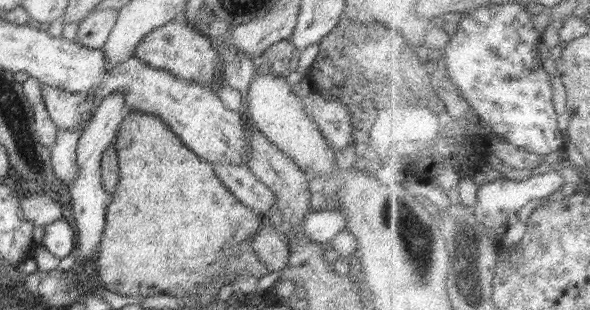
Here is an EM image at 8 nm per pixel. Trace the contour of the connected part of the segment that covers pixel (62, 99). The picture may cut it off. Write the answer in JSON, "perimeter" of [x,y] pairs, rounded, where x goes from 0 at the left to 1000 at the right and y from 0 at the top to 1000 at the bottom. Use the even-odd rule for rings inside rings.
{"perimeter":[[[68,271],[68,277],[78,358],[90,400],[110,419],[137,400],[131,419],[141,429],[144,410],[139,397],[149,397],[159,352],[168,339],[161,306],[120,300],[90,274]]]}

